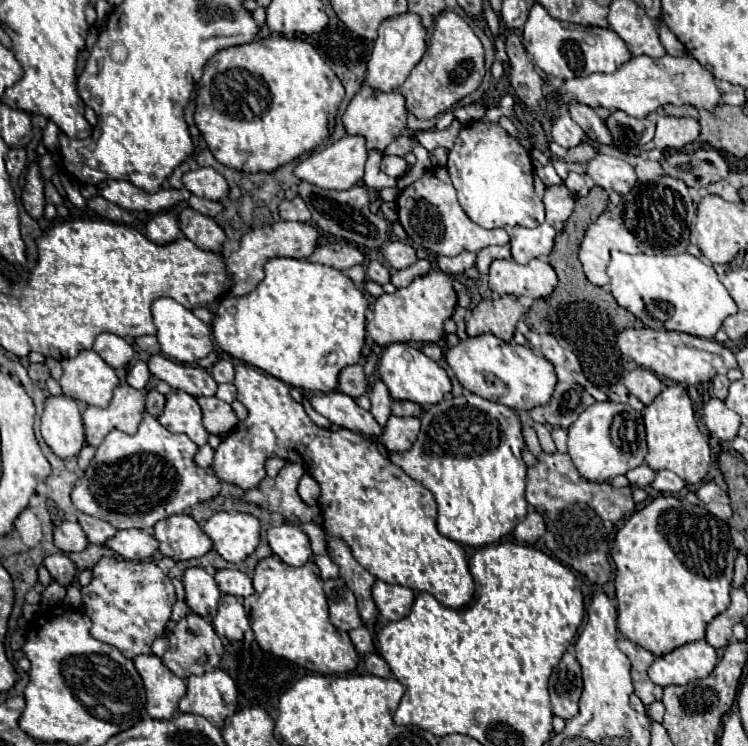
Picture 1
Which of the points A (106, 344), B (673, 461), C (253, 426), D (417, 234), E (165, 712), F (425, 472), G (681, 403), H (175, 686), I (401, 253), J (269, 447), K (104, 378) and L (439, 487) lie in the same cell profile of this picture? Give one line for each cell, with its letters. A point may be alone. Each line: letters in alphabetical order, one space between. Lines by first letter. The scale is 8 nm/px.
A
B G
C J
D
E H
F L
I
K

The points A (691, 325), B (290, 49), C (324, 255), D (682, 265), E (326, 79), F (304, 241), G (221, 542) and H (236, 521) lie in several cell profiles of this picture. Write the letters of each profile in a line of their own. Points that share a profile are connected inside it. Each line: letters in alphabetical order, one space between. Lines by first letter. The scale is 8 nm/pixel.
A D
B E
C
F
G H

